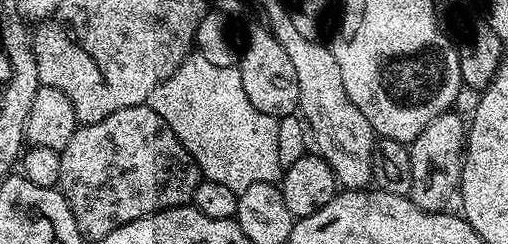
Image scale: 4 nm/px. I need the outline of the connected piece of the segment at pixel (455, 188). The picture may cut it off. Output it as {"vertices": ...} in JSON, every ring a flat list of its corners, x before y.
{"vertices":[[449,110,436,116,425,126,424,132,412,142,412,188,409,197,421,210,445,211,448,202,457,195,461,187,462,163,464,161,466,122]]}

